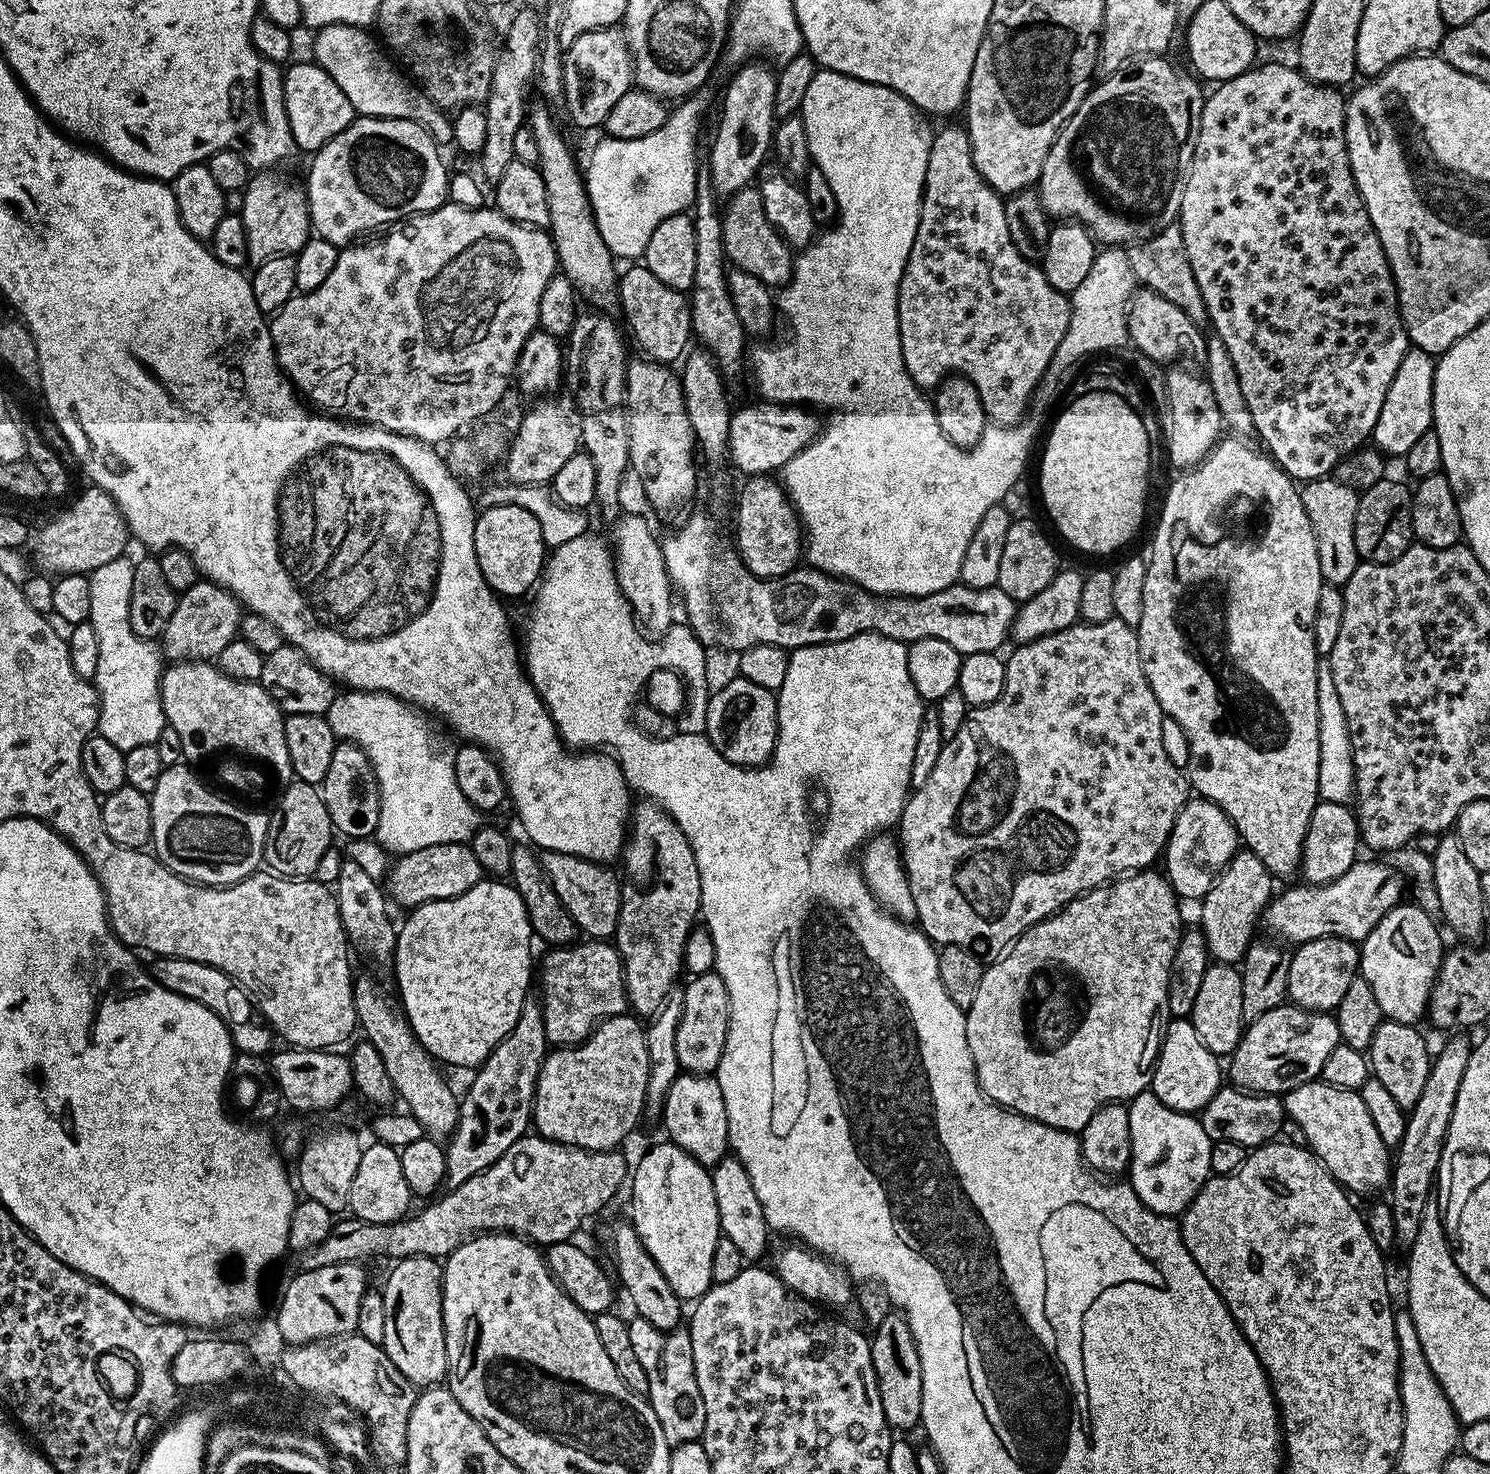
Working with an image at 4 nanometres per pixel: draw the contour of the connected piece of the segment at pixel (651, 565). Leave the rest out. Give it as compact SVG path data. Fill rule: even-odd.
M625 511L623 515L616 520L612 529L611 543L614 545L614 567L616 570L616 581L622 590L622 594L627 598L628 605L632 608L632 615L636 618L636 623L649 637L657 638L672 624L672 596L674 600L674 589L672 579L668 576L664 555L660 549L661 541L656 540L652 533L652 528L648 525L648 520L644 516L639 516L636 512Z

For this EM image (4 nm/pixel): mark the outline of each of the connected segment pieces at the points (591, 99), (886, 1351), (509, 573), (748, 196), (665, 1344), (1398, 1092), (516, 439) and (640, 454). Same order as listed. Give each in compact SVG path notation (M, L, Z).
M619 27L599 28L590 34L582 34L564 52L564 90L562 93L562 104L568 107L568 116L580 128L599 129L604 119L614 110L618 98L626 94L633 87L634 77L632 75L632 52L628 43L624 41L624 33Z
M893 1310L889 1312L886 1322L875 1328L871 1341L878 1395L882 1398L882 1414L886 1414L889 1428L900 1434L907 1433L904 1432L907 1428L920 1424L922 1414L922 1362L918 1358L914 1334L906 1317Z
M494 505L493 508L481 511L474 526L474 554L478 558L478 566L482 570L482 578L486 578L488 585L497 597L524 596L537 587L546 567L546 547L542 538L542 529L538 519L528 510L514 505Z
M749 186L738 190L727 204L728 209L723 209L722 212L722 238L727 263L732 268L740 268L746 274L754 274L754 278L758 278L763 284L787 284L788 279L792 277L794 252L778 234L778 230L770 226L770 220L766 218L766 209L762 206L759 187Z
M632 1318L628 1320L628 1329L638 1362L646 1369L646 1378L650 1378L646 1399L654 1414L658 1414L658 1426L662 1426L666 1442L675 1446L700 1440L706 1426L706 1402L702 1402L702 1390L698 1390L687 1327L677 1326L671 1332L663 1332L658 1326L650 1326L650 1322Z
M1385 1018L1380 1021L1378 1030L1374 1030L1366 1053L1371 1075L1378 1082L1382 1082L1382 1086L1386 1086L1387 1092L1394 1097L1394 1102L1398 1102L1398 1106L1405 1110L1412 1109L1418 1098L1422 1098L1426 1078L1432 1069L1433 1057L1430 1052L1428 1056L1428 1044L1420 1030L1411 1024Z
M554 397L539 399L522 418L516 436L512 436L504 456L505 479L518 485L547 485L559 467L581 451L580 411L573 399L554 400Z
M647 358L633 359L628 366L627 375L627 397L626 397L626 415L629 436L629 465L630 472L636 476L640 476L640 484L644 487L644 496L657 508L660 512L672 512L675 508L680 508L692 496L692 491L696 488L696 464L692 461L692 451L697 451L696 435L690 426L690 418L686 414L686 406L684 405L684 391L680 385L679 375L671 367L663 364L657 364Z

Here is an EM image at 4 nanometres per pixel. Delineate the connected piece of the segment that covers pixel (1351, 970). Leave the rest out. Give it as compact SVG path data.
M1327 936L1301 944L1291 953L1291 957L1287 999L1295 1007L1307 1008L1310 1012L1331 1013L1338 1002L1342 1002L1360 966L1359 947L1341 936Z

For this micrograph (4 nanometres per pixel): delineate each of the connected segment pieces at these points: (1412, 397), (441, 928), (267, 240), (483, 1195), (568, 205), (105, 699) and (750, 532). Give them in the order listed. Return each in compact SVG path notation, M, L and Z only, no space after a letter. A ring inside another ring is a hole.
M1409 347L1408 353L1398 362L1398 374L1386 390L1386 402L1382 402L1382 414L1374 426L1370 440L1376 443L1385 457L1402 458L1432 428L1432 399L1434 398L1434 374L1436 360L1433 353L1423 352L1421 348Z
M485 878L458 898L421 904L407 916L408 921L399 925L396 934L394 959L403 1015L421 1046L441 1065L479 1069L498 1042L510 1034L524 1001L530 996L528 983L534 980L534 933L526 906L511 883Z
M260 170L255 173L249 179L247 188L243 189L242 197L244 196L244 209L239 209L238 214L242 218L242 222L244 223L244 238L246 241L246 260L249 265L255 266L257 264L261 264L262 262L266 262L270 258L274 258L275 256L290 256L297 252L299 252L301 246L307 242L310 238L310 221L308 218L308 198L303 187L295 188L292 184L287 184L286 181L283 180L280 176L275 176L275 171L272 170Z
M525 1134L522 1138L518 1138L518 1142L514 1142L514 1146L510 1146L510 1150L506 1150L506 1154L502 1154L502 1158L498 1158L498 1162L494 1162L494 1166L486 1166L486 1170L482 1170L478 1174L474 1174L474 1178L470 1178L466 1182L462 1182L462 1186L458 1186L457 1188L448 1188L447 1191L445 1191L445 1196L441 1198L441 1200L433 1199L431 1202L433 1204L428 1204L425 1206L424 1209L421 1210L420 1213L415 1216L415 1214L409 1215L407 1218L402 1220L396 1220L392 1224L371 1224L370 1222L366 1222L365 1220L357 1220L355 1218L347 1218L348 1220L340 1220L337 1219L335 1223L332 1225L332 1229L330 1230L330 1234L326 1234L326 1238L322 1238L322 1242L318 1242L318 1246L314 1246L313 1248L308 1249L306 1252L299 1253L298 1260L300 1260L299 1267L303 1269L303 1271L309 1272L310 1270L318 1270L322 1266L338 1266L339 1264L346 1264L349 1262L368 1262L368 1259L371 1258L371 1256L389 1256L389 1261L395 1262L398 1260L404 1260L408 1256L431 1256L433 1258L447 1258L450 1253L452 1253L454 1250L458 1250L458 1246L462 1246L464 1243L466 1243L468 1240L471 1240L473 1236L479 1236L481 1234L487 1234L489 1232L507 1232L513 1236L522 1236L525 1240L537 1245L537 1246L547 1246L549 1244L557 1244L558 1242L562 1242L563 1240L571 1241L573 1239L572 1236L575 1234L576 1231L580 1228L580 1223L583 1222L584 1219L587 1218L587 1216L592 1216L595 1214L595 1212L600 1212L603 1210L604 1207L607 1206L608 1203L611 1202L612 1199L615 1198L616 1195L620 1192L620 1187L625 1187L626 1181L629 1179L630 1176L630 1160L628 1164L628 1160L626 1157L623 1156L623 1151L620 1150L613 1150L611 1152L587 1152L585 1148L572 1148L568 1144L559 1144L558 1142L554 1142L553 1140L548 1140L546 1137L539 1135L539 1134Z
M533 107L530 112L530 127L534 142L538 142L540 173L546 182L546 198L550 206L548 228L552 245L556 247L559 271L576 287L577 293L589 300L596 310L612 310L618 304L618 267L612 252L602 242L588 191L584 188L582 168L576 165L576 156L562 133L556 129L552 116L544 108Z
M127 555L98 566L88 576L90 582L90 614L87 623L94 626L98 634L98 670L94 677L94 687L100 696L100 723L98 734L110 738L114 746L124 753L134 750L134 746L156 744L159 736L166 732L164 707L160 701L160 678L162 675L162 652L151 640L144 640L130 628L130 590L133 589L135 563Z
M771 475L750 476L743 482L740 505L736 508L736 545L740 563L753 576L769 580L775 576L787 577L797 567L802 556L802 525L799 515L792 507L785 489L772 481Z

